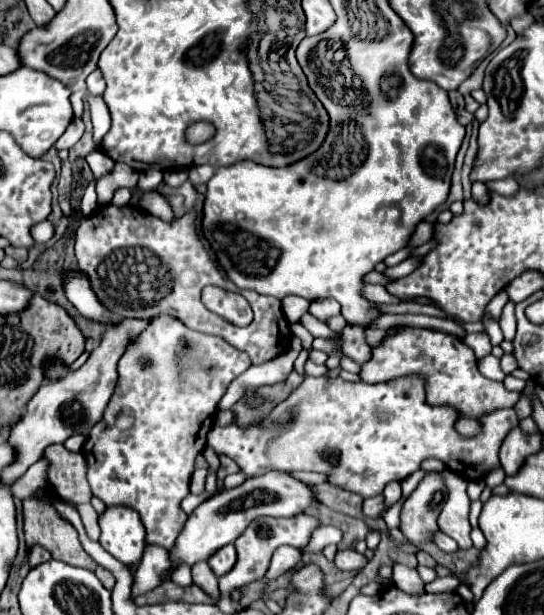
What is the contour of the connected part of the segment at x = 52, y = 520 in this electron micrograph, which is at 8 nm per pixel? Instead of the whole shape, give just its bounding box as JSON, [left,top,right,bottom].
[23,499,115,589]

